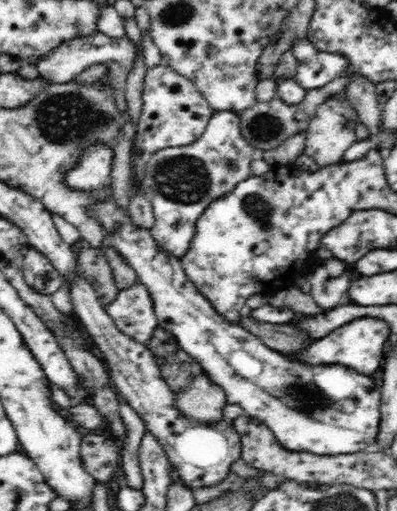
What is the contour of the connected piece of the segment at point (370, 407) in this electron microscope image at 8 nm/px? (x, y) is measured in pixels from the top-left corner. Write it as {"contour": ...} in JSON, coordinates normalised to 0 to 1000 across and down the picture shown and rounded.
{"contour":[[[282,386],[280,391],[270,391],[267,395],[234,399],[227,405],[227,417],[232,417],[237,425],[247,425],[252,436],[264,442],[267,458],[262,460],[262,479],[272,479],[272,483],[292,487],[317,507],[317,513],[348,538],[350,554],[355,554],[375,569],[380,587],[385,587],[390,618],[395,618],[395,626],[401,628],[401,638],[421,646],[421,650],[431,650],[431,654],[446,661],[453,685],[466,687],[466,691],[486,699],[486,705],[496,706],[509,720],[509,730],[516,730],[516,734],[526,738],[526,748],[537,748],[547,759],[557,759],[557,767],[567,767],[567,783],[572,783],[572,789],[607,795],[617,812],[655,822],[693,851],[698,863],[703,863],[703,867],[708,867],[708,871],[728,883],[778,885],[793,890],[831,892],[942,881],[947,867],[955,865],[955,851],[960,851],[960,763],[950,757],[950,750],[945,750],[937,736],[894,728],[889,722],[866,718],[864,714],[816,712],[778,716],[758,712],[756,708],[708,693],[703,687],[670,679],[662,669],[607,636],[584,636],[577,628],[559,624],[557,616],[549,616],[547,609],[537,603],[537,597],[531,597],[526,589],[516,587],[506,569],[489,556],[476,552],[453,507],[431,501],[431,497],[421,497],[416,489],[406,489],[401,477],[395,477],[395,474],[390,474],[390,470],[380,464],[380,458],[375,458],[375,450],[345,446],[345,442],[330,434],[322,411],[305,411],[305,407],[285,395]]]}

